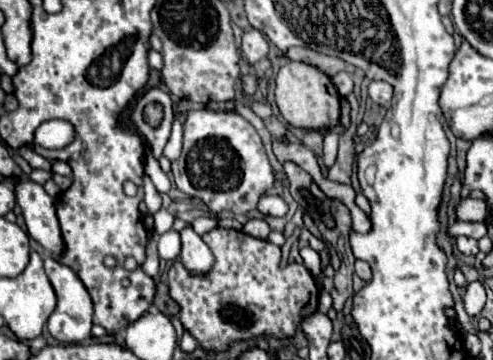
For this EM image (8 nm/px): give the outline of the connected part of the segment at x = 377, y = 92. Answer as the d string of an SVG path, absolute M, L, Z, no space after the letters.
M373 80L369 84L369 96L373 98L375 104L387 106L391 102L391 96L393 96L393 86L389 82L383 82L383 80Z

